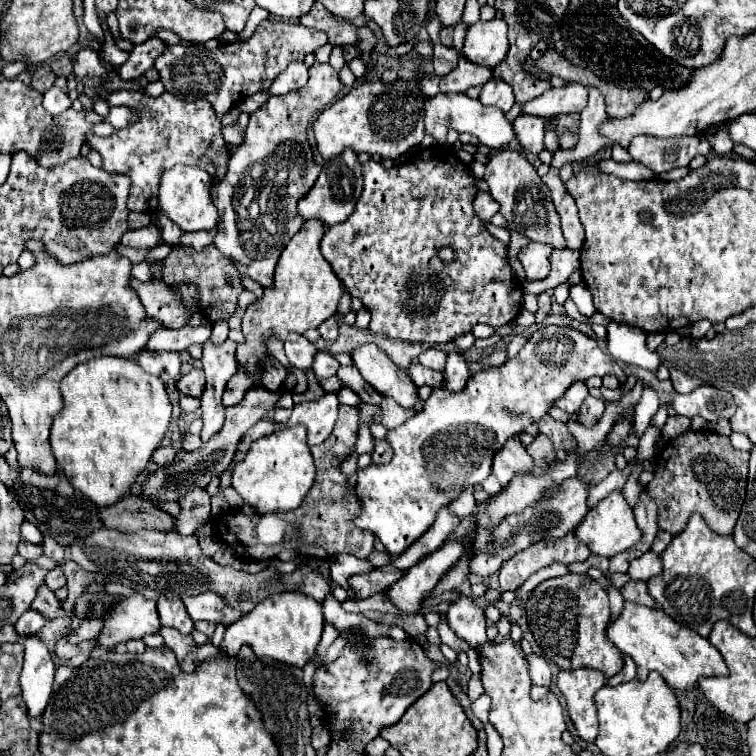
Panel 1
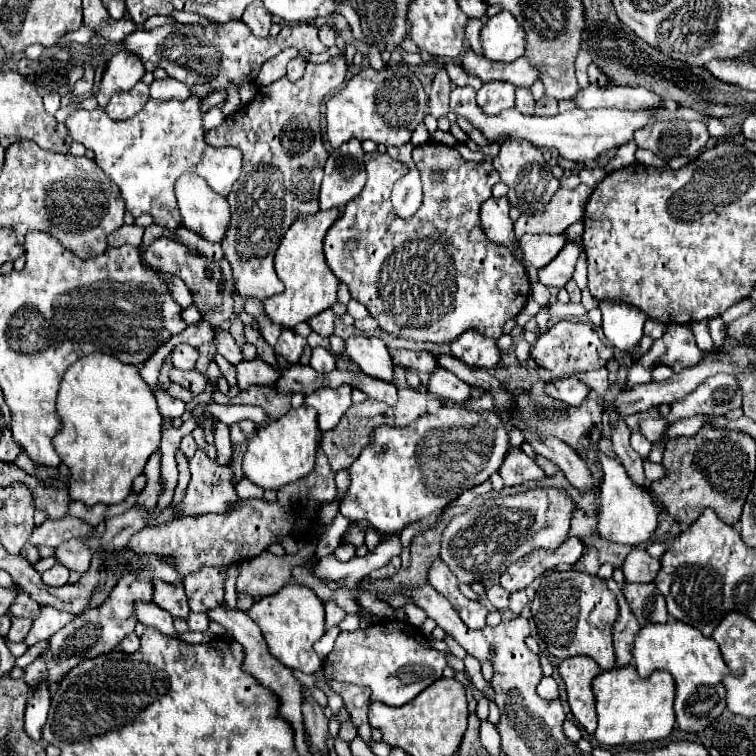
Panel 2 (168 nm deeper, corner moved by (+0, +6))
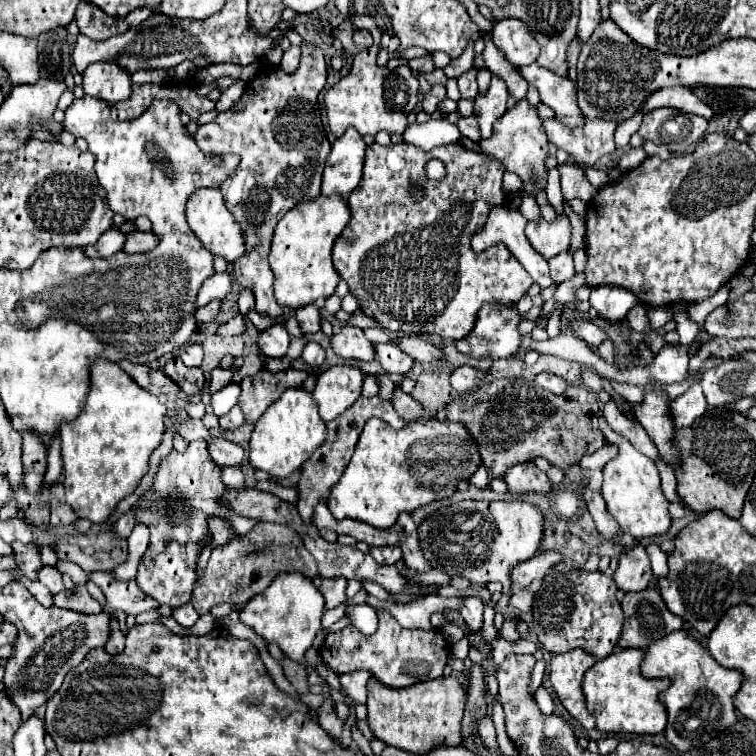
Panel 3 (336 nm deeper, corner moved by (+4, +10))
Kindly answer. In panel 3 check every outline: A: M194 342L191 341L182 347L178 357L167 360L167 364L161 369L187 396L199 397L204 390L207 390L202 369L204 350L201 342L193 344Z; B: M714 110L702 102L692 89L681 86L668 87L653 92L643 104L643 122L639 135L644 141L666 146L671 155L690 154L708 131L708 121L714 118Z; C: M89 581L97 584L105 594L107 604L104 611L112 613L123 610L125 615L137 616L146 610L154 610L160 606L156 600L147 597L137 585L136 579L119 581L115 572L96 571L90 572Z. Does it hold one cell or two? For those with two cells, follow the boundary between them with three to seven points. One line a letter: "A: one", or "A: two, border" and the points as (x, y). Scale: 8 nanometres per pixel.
A: two, border (179, 357), (185, 365), (201, 367)
B: two, border (643, 113), (654, 107), (669, 106), (701, 115), (707, 121)
C: one

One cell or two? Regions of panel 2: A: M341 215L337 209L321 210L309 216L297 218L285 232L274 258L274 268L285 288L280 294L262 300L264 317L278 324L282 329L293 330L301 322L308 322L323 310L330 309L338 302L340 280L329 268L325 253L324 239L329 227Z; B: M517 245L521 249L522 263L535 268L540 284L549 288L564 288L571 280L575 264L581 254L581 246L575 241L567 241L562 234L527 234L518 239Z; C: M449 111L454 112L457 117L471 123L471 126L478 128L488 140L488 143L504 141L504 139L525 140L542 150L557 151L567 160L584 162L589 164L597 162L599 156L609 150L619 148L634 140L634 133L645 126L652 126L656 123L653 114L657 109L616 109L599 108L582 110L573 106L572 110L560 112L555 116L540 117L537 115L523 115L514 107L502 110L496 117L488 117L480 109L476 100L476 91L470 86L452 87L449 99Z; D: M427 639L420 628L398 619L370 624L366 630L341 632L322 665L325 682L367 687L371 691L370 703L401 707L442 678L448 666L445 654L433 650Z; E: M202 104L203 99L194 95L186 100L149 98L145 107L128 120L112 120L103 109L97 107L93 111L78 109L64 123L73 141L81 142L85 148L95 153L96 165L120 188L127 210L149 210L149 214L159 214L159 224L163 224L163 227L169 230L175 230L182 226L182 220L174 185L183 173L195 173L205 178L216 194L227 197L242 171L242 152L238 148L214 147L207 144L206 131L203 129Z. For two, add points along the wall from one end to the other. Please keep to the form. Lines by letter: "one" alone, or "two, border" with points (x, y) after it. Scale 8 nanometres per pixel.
A: one
B: two, border (568, 241), (557, 255), (538, 271)
C: one
D: one
E: one

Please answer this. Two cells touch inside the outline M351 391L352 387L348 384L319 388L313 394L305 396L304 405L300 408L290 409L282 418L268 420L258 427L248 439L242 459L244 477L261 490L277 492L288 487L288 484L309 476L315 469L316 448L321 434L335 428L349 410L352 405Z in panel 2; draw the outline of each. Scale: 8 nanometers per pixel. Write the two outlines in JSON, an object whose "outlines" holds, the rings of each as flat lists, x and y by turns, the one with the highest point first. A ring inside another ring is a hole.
{"outlines":[[[344,384,339,387,323,387,305,396,305,407,316,410,320,433,327,432,339,424,342,416,352,405,352,387]],[[302,405,295,410,290,409,278,420,266,421,248,439,246,452,242,459,244,477,255,486,259,486,261,490,273,492,306,478,315,469,316,448,320,443,320,437,316,410,312,407]]]}

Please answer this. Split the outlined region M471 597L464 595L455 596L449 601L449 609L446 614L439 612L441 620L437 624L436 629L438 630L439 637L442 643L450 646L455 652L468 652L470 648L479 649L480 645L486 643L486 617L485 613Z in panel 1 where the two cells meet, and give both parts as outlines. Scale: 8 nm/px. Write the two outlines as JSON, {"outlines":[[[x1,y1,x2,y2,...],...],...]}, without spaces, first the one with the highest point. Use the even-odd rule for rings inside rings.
{"outlines":[[[455,596,449,601,446,618,451,630,466,640,472,649,479,649,486,643,486,617,485,613,471,597]],[[439,612,438,614,441,617,441,620,439,620,439,624,437,624,436,629,439,632,438,634,441,642,445,643,447,646,450,646,450,648,457,653,468,652,468,650,471,648,470,644,468,644,466,640,459,638,459,636,457,636,457,634,451,630,446,614,443,614,443,612]]]}

